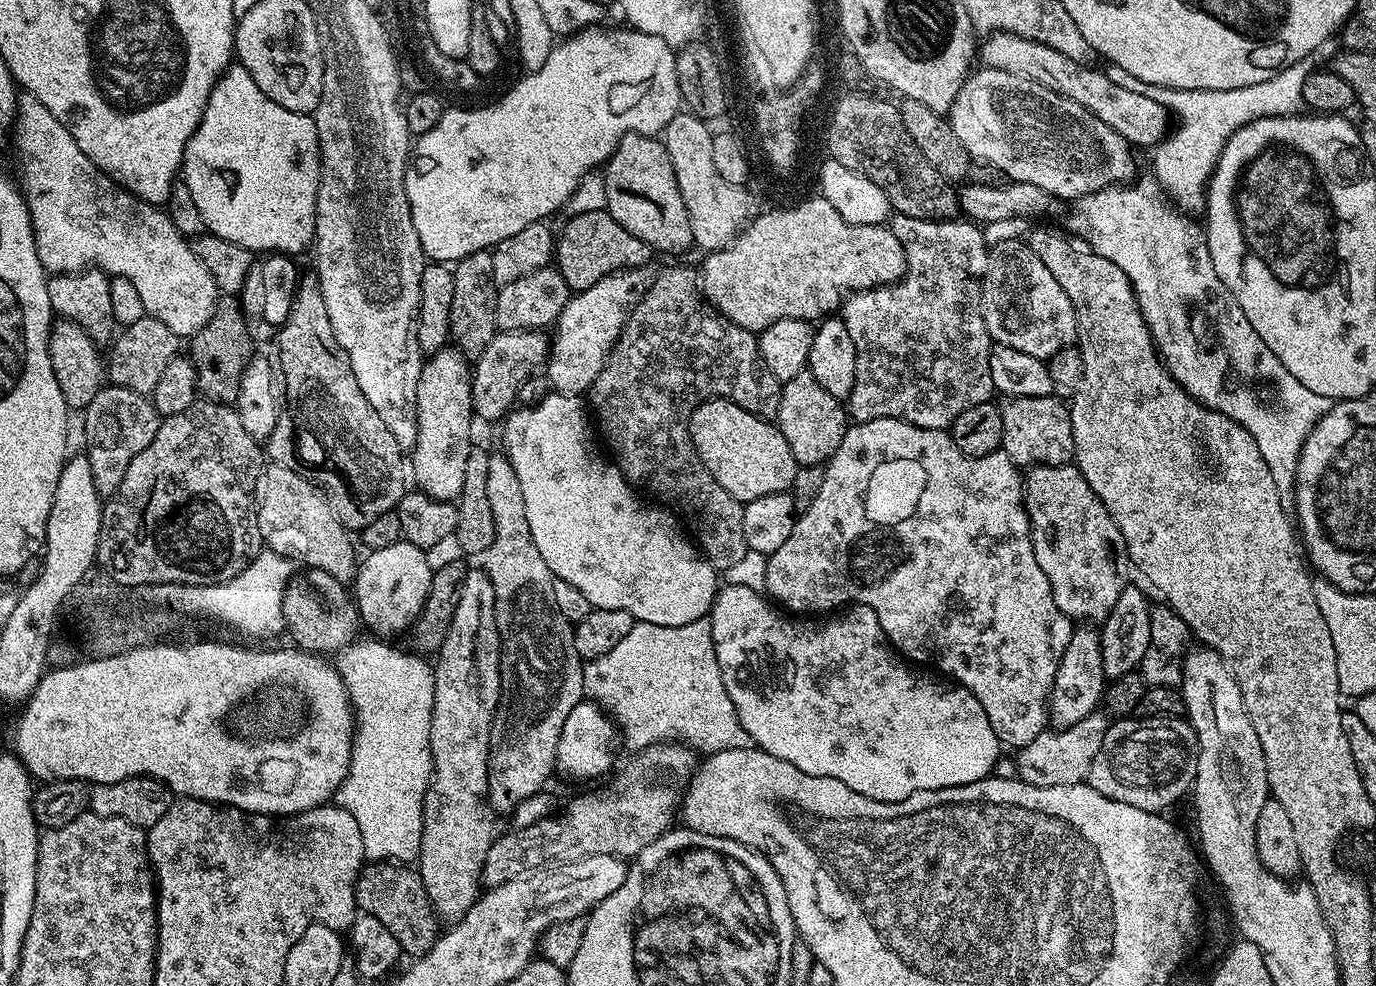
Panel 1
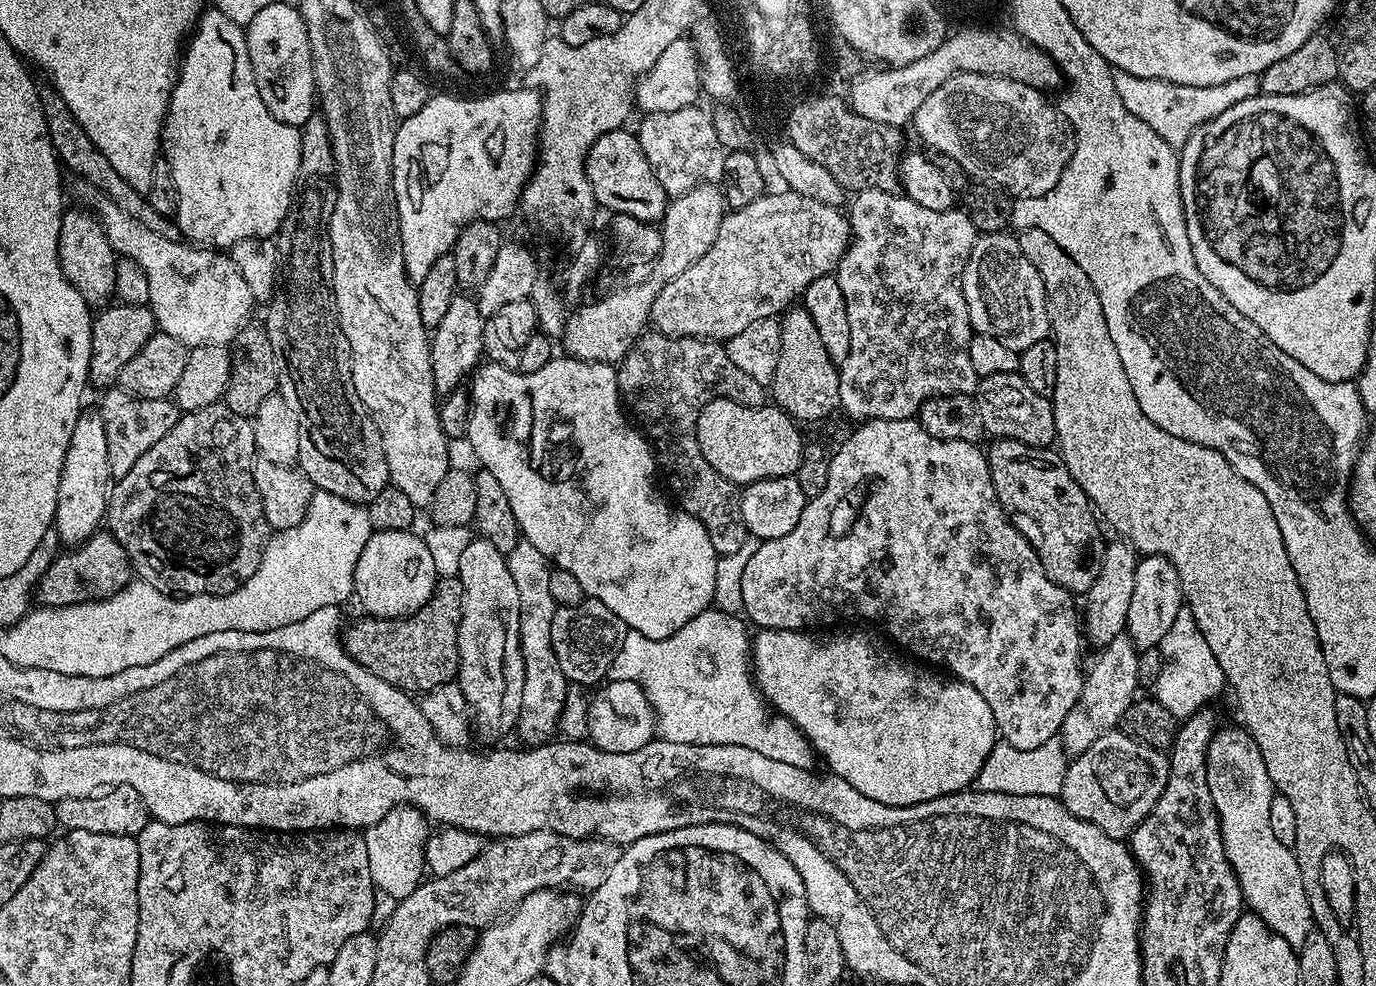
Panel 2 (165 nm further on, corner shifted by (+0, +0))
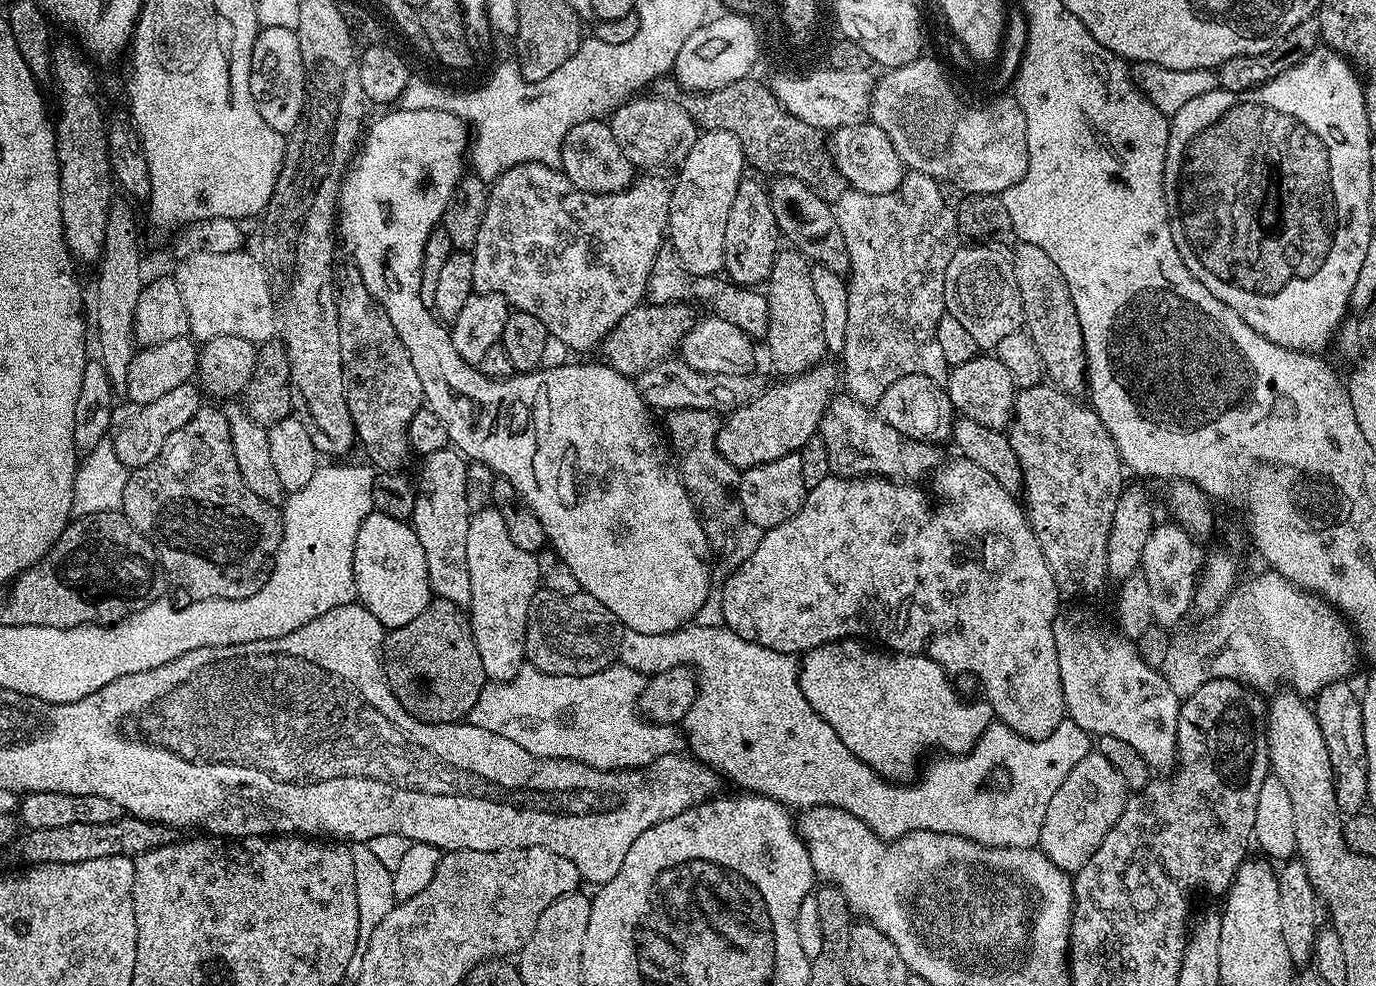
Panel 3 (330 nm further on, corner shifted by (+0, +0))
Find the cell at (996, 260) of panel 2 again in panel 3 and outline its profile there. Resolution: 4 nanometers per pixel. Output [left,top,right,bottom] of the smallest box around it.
[944,242,1024,350]

